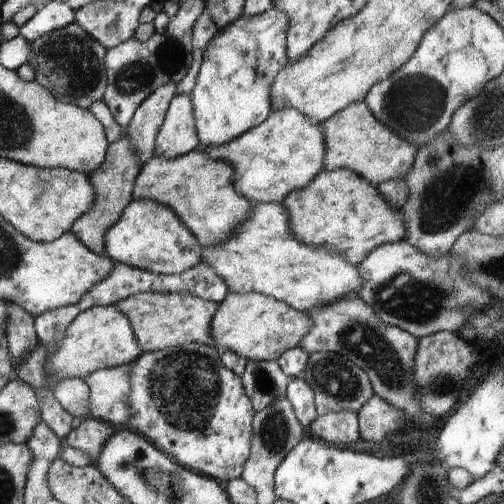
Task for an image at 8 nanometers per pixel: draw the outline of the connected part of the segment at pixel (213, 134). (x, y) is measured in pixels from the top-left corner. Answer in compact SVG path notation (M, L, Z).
M274 5L259 16L246 17L243 14L234 24L218 30L211 39L192 92L193 116L200 145L222 147L269 119L273 113L271 88L282 68L289 64L287 34L290 26L289 14Z

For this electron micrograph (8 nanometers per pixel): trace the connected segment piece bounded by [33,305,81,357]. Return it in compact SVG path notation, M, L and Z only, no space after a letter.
M70 305L50 310L36 318L33 325L35 334L48 357L52 357L59 350L61 341L80 312L76 305Z

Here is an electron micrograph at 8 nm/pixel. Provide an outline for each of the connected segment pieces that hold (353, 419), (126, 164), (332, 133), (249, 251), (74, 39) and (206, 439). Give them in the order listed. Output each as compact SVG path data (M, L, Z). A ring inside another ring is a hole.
M349 410L319 415L311 428L315 437L334 446L356 443L360 437L357 414Z
M124 135L117 142L110 144L103 166L88 175L94 185L95 204L73 225L71 234L94 253L106 256L106 234L110 232L110 228L118 224L125 209L134 200L134 184L141 173L141 168L142 165L139 164L139 159L131 148L129 139Z
M364 101L351 103L321 124L321 128L326 136L325 168L350 169L374 186L409 175L420 151L408 139L397 135L392 127L378 120Z
M258 203L253 206L251 218L243 223L235 234L222 245L212 249L201 246L202 261L205 261L223 279L229 291L234 293L256 292L284 302L291 308L310 313L321 307L338 303L347 295L358 294L363 276L358 266L353 265L340 252L327 251L323 246L305 244L298 240L290 224L289 212L283 203Z
M75 21L40 36L30 44L28 64L36 73L35 82L48 89L54 98L84 109L90 109L94 102L104 100L107 51Z
M185 343L142 353L129 370L132 391L129 395L128 426L172 456L178 464L202 472L220 484L238 479L252 454L253 420L256 410L245 392L244 382L237 373L222 365L218 348L201 343Z

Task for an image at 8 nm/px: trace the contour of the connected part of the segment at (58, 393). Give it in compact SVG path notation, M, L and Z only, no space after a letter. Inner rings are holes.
M80 377L60 379L53 386L53 394L72 416L90 416L89 386Z

